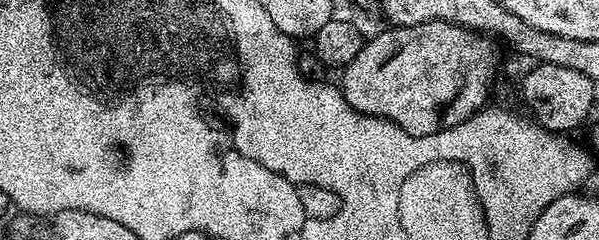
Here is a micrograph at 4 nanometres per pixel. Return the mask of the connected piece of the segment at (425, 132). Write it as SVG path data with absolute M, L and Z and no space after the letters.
M441 20L419 26L386 28L371 42L370 39L363 41L360 52L356 52L356 60L341 71L340 89L344 100L354 110L374 118L386 118L412 136L431 138L436 132L461 126L489 103L486 101L490 98L490 89L502 62L497 45L499 43L493 37Z

